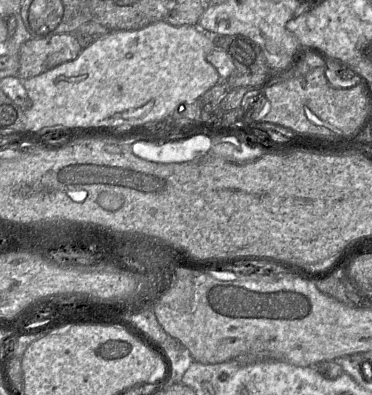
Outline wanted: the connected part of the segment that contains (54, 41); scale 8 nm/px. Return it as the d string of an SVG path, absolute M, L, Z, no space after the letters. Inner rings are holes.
M72 33L32 38L20 47L17 76L25 80L39 75L59 64L75 59L81 50Z

